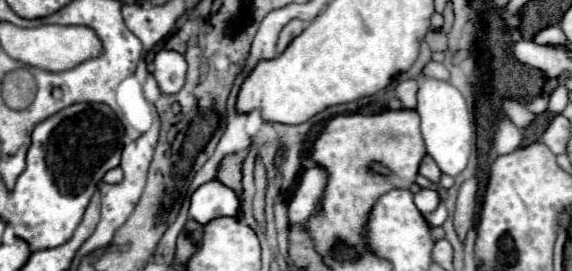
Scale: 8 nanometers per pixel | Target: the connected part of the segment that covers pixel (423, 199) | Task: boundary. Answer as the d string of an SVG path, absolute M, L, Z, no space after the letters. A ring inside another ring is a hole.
M422 189L420 193L414 195L414 205L418 207L418 211L426 217L430 215L436 207L438 207L440 199L438 199L438 193L434 189Z

